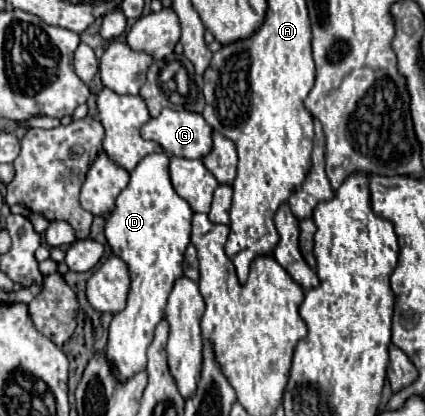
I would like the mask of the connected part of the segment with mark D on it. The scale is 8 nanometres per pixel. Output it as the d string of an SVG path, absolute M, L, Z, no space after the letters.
M146 155L130 173L130 183L116 197L114 209L106 217L106 239L112 251L126 261L132 277L126 309L116 313L110 323L106 355L120 381L146 367L146 349L154 327L164 317L166 301L174 281L182 275L184 251L190 243L192 209L176 195L168 175L168 155Z

